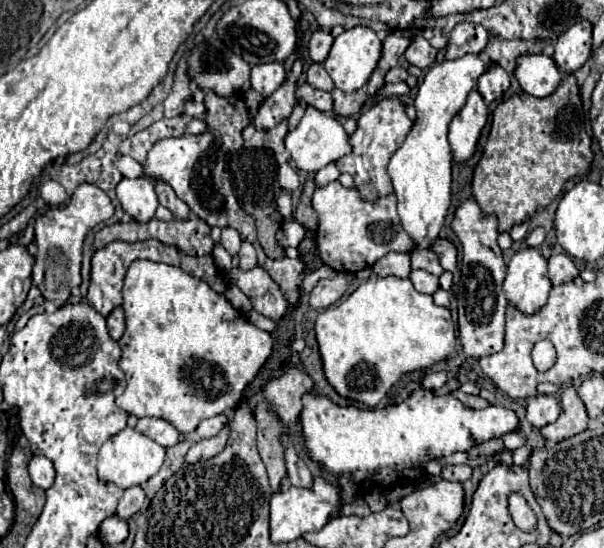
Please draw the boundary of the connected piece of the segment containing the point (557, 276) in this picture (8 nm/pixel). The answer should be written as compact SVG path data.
M554 255L548 259L548 275L552 285L562 285L574 281L580 275L580 271L568 255Z

